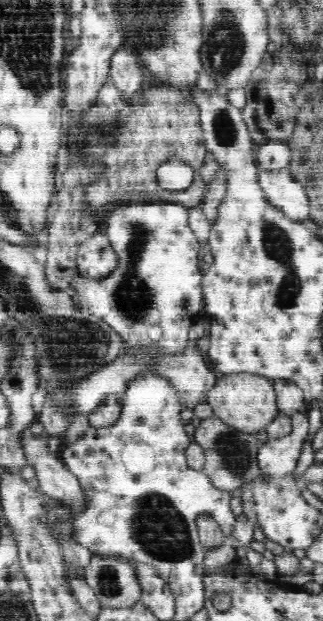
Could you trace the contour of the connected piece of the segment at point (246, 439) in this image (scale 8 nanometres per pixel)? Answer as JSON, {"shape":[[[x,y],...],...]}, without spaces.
{"shape":[[[213,415],[201,420],[196,429],[195,441],[205,453],[205,466],[202,473],[211,479],[215,488],[227,492],[239,489],[239,484],[246,483],[258,472],[255,460],[261,442],[257,439],[256,433],[241,431]]]}

